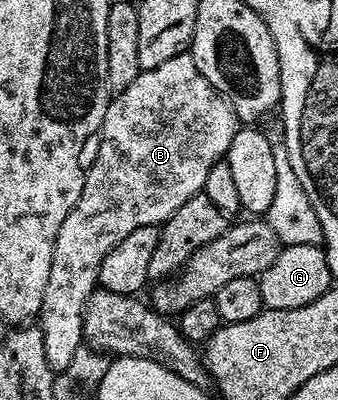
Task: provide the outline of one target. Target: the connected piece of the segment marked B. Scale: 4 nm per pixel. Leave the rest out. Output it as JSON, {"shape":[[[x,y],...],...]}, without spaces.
{"shape":[[[190,52],[178,53],[173,59],[165,59],[161,67],[144,69],[121,92],[108,100],[103,126],[99,128],[99,150],[95,162],[86,170],[81,199],[65,215],[61,231],[57,231],[53,263],[49,267],[49,283],[45,283],[45,295],[37,314],[45,341],[71,341],[82,346],[83,315],[91,293],[99,285],[101,263],[109,251],[113,251],[137,227],[162,226],[189,199],[200,196],[209,171],[224,160],[241,122],[235,115],[230,101],[219,93],[197,71],[197,63]]]}

